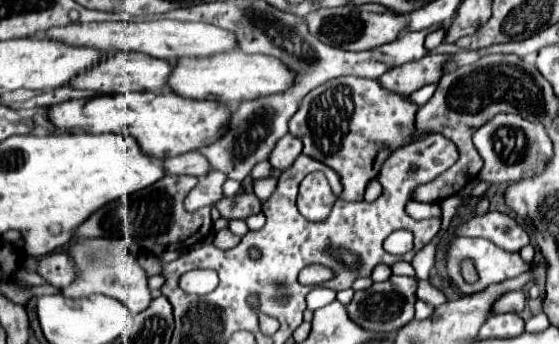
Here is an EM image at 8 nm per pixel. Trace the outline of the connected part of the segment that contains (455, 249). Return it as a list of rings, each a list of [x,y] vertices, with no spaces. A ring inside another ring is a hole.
[[[456,237],[454,241],[450,241],[448,245],[448,261],[446,261],[446,267],[448,267],[448,275],[452,277],[452,281],[458,285],[458,289],[464,293],[464,295],[474,295],[482,289],[486,289],[488,285],[492,283],[500,283],[504,279],[512,279],[512,277],[518,277],[520,273],[524,273],[530,265],[520,257],[520,253],[510,253],[498,245],[494,245],[492,241],[488,239],[470,239],[470,237]],[[470,259],[476,267],[476,273],[478,273],[478,281],[476,283],[466,283],[464,277],[462,277],[462,263]]]

